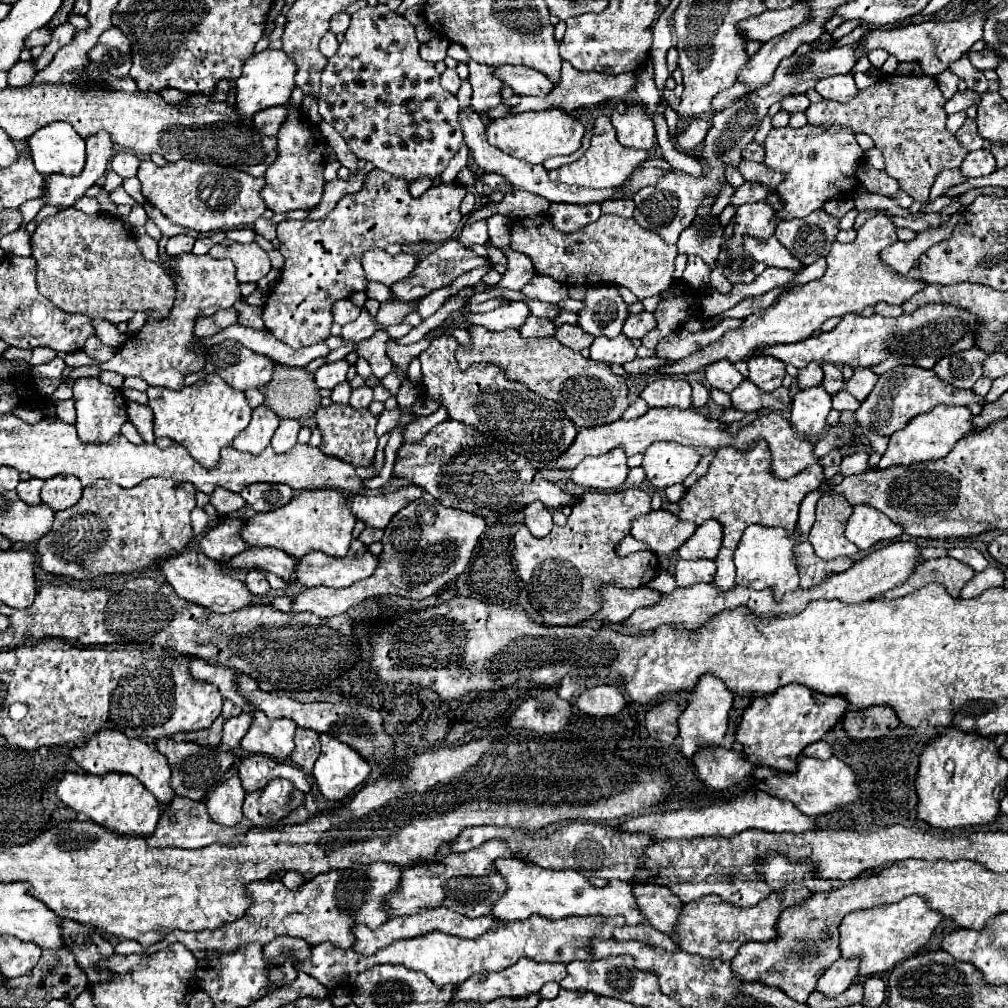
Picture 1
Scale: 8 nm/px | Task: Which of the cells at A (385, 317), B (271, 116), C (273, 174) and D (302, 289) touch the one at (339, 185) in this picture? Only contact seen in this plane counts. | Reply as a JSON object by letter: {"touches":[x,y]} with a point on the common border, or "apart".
{"A":"apart","B":"apart","C":{"touches":[321,198]},"D":{"touches":[338,201]}}

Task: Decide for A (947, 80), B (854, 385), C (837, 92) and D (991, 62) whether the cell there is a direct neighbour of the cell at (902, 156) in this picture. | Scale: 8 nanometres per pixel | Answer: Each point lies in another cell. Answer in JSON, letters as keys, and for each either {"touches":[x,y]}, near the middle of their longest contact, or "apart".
{"A":{"touches":[940,89]},"B":"apart","C":{"touches":[841,101]},"D":"apart"}

